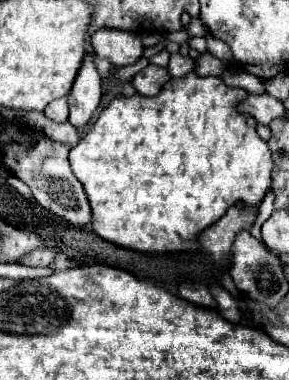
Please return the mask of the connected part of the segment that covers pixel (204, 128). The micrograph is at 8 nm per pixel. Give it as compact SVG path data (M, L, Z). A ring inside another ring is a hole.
M194 72L186 74L184 78L172 78L162 90L160 94L156 94L154 98L142 96L142 94L134 94L132 98L124 98L124 96L116 96L112 98L112 102L102 110L102 114L98 116L98 120L90 126L90 130L82 136L80 144L74 146L70 150L70 164L72 164L72 172L74 176L82 182L84 192L88 196L90 202L90 210L92 210L92 230L106 242L112 242L120 248L128 248L128 250L136 250L142 254L182 254L182 252L196 252L198 250L198 236L202 230L206 230L208 226L212 226L214 222L218 222L226 210L234 204L244 204L244 206L258 206L268 188L270 188L270 170L272 170L272 158L270 158L270 150L268 144L256 134L256 120L250 114L240 114L236 110L236 104L240 102L240 98L246 98L248 92L240 90L240 88L228 88L220 78L214 76L198 76Z

